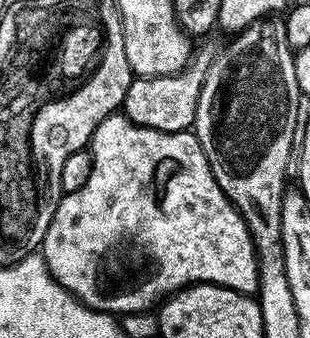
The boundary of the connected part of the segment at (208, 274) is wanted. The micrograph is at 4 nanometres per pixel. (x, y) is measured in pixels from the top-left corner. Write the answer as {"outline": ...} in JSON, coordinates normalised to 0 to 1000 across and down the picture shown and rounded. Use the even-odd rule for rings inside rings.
{"outline":[[[390,328],[355,334],[345,349],[316,370],[300,388],[287,420],[294,444],[294,467],[300,470],[300,506],[277,536],[274,553],[261,553],[261,565],[235,565],[232,571],[206,571],[190,589],[190,609],[171,636],[171,648],[158,660],[158,683],[145,695],[132,728],[132,757],[139,775],[152,781],[152,799],[165,805],[171,822],[187,843],[210,849],[242,879],[255,882],[271,902],[284,902],[290,914],[323,914],[332,926],[361,932],[387,932],[384,926],[448,926],[458,914],[474,914],[487,899],[523,893],[529,882],[558,867],[574,867],[584,855],[600,855],[610,843],[661,840],[661,843],[723,843],[732,855],[748,855],[768,867],[800,873],[819,870],[835,852],[835,766],[823,754],[823,716],[810,707],[810,686],[797,680],[797,663],[787,660],[777,633],[752,636],[752,624],[739,630],[739,701],[706,701],[694,683],[700,672],[719,666],[655,666],[648,648],[635,648],[635,630],[655,630],[661,601],[648,601],[642,577],[648,577],[648,547],[674,547],[690,524],[674,524],[677,494],[674,470],[642,459],[642,414],[629,405],[626,391],[594,388],[584,393],[535,393],[532,388],[506,388],[481,376],[455,376],[442,364],[429,364]],[[526,464],[552,464],[552,470],[629,470],[629,476],[655,476],[655,536],[642,524],[623,518],[623,530],[635,536],[610,536],[616,518],[597,512],[597,536],[590,536],[590,559],[506,559],[506,470]]]}

